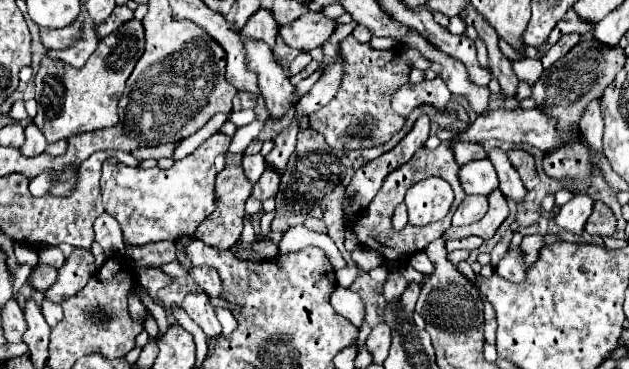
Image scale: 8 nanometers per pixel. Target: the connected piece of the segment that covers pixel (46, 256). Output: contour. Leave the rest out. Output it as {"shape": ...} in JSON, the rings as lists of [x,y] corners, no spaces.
{"shape":[[[55,246],[48,247],[43,249],[42,251],[38,251],[39,255],[39,264],[47,264],[53,266],[57,270],[61,268],[61,266],[65,262],[65,256],[62,251]]]}

